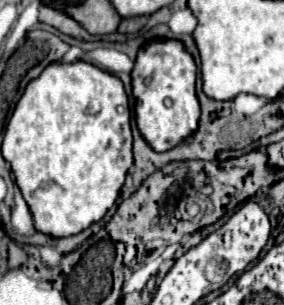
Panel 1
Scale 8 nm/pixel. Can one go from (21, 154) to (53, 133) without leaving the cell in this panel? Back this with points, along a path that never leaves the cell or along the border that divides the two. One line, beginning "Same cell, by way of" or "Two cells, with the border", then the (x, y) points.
Same cell, by way of (34, 141)

